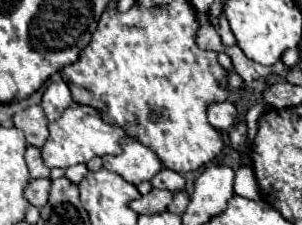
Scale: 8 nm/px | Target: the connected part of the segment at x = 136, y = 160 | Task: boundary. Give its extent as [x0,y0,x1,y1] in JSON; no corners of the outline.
[102,139,162,185]

